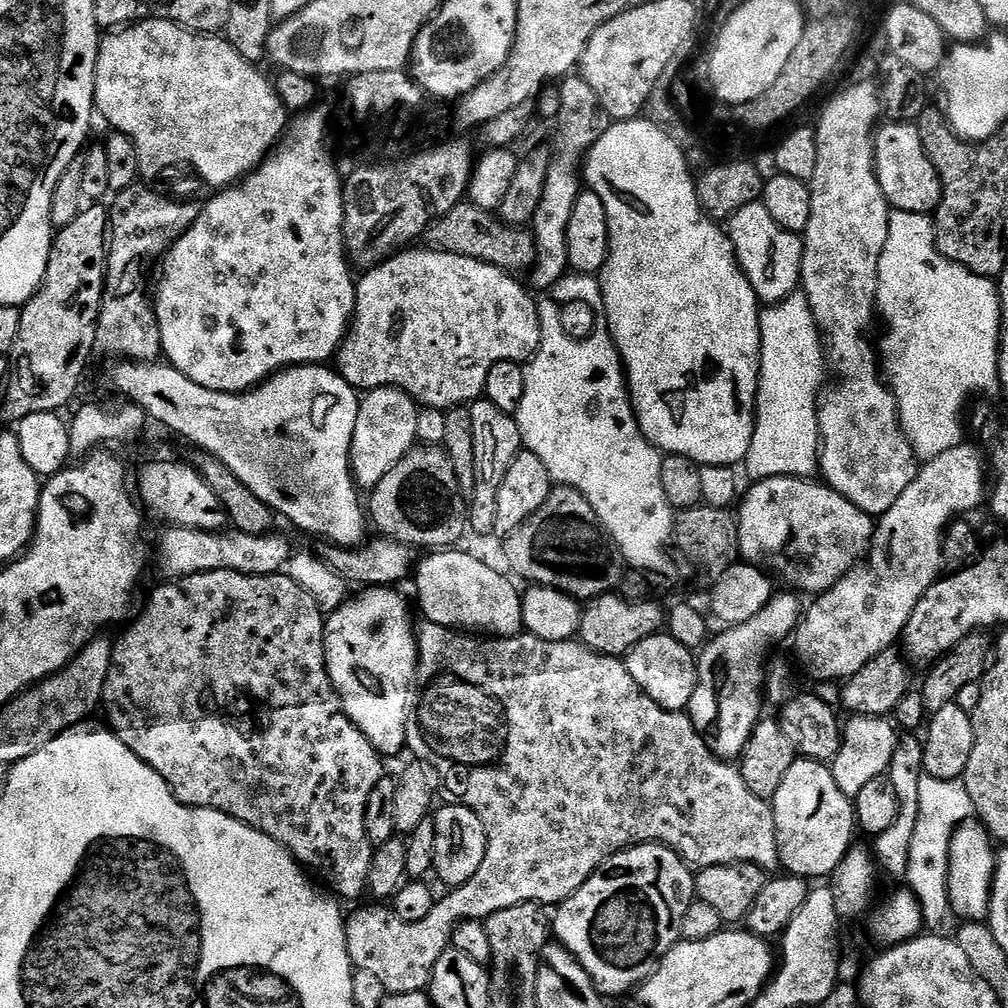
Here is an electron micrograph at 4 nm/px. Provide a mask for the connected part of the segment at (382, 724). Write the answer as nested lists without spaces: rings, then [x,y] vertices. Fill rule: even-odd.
[[[368,586],[363,589],[361,596],[353,595],[344,601],[342,607],[338,611],[331,613],[327,617],[324,626],[324,657],[328,663],[328,673],[332,679],[332,685],[336,687],[336,692],[340,696],[340,704],[344,708],[344,712],[354,722],[354,726],[358,726],[358,730],[362,730],[362,734],[366,734],[366,738],[370,738],[370,742],[376,747],[381,757],[396,756],[401,751],[405,751],[408,739],[406,738],[406,726],[408,725],[408,717],[410,715],[410,700],[408,704],[408,687],[413,687],[416,678],[416,662],[418,653],[416,650],[416,634],[414,631],[414,620],[408,617],[408,604],[402,597],[388,586]]]

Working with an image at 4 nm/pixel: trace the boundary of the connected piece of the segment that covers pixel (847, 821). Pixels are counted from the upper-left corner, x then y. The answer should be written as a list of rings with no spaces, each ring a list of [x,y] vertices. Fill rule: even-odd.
[[[798,758],[790,766],[790,770],[783,780],[782,786],[778,786],[778,794],[770,801],[774,814],[774,826],[778,838],[778,850],[780,851],[780,863],[785,873],[793,876],[831,877],[836,868],[842,862],[842,858],[853,847],[852,831],[857,831],[856,809],[853,801],[842,790],[838,790],[838,782],[834,782],[832,769],[827,763],[807,758]]]

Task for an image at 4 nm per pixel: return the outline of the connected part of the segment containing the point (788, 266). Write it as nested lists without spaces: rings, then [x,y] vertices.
[[[763,202],[742,206],[742,210],[738,210],[738,214],[734,214],[726,224],[726,231],[732,237],[732,245],[740,260],[740,269],[752,283],[757,300],[764,306],[782,302],[801,287],[800,271],[804,257],[801,237],[775,228],[774,218],[770,218]]]

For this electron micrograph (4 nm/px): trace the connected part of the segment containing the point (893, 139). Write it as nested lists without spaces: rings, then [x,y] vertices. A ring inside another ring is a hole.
[[[888,122],[874,136],[876,177],[888,200],[889,209],[914,214],[932,214],[944,196],[944,186],[934,162],[930,160],[919,127],[915,123]]]

